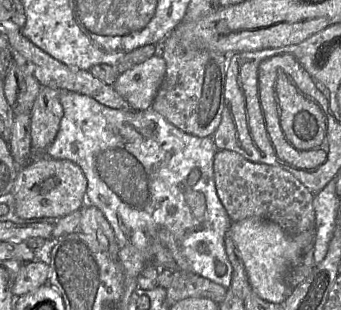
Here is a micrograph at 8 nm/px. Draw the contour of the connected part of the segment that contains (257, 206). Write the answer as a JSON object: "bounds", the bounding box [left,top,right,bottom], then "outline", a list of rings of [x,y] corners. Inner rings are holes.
{"bounds":[213,149,314,235],"outline":[[[226,149],[217,150],[213,169],[218,197],[232,223],[258,217],[278,224],[291,235],[314,230],[314,194],[289,171],[249,161],[239,153]]]}

